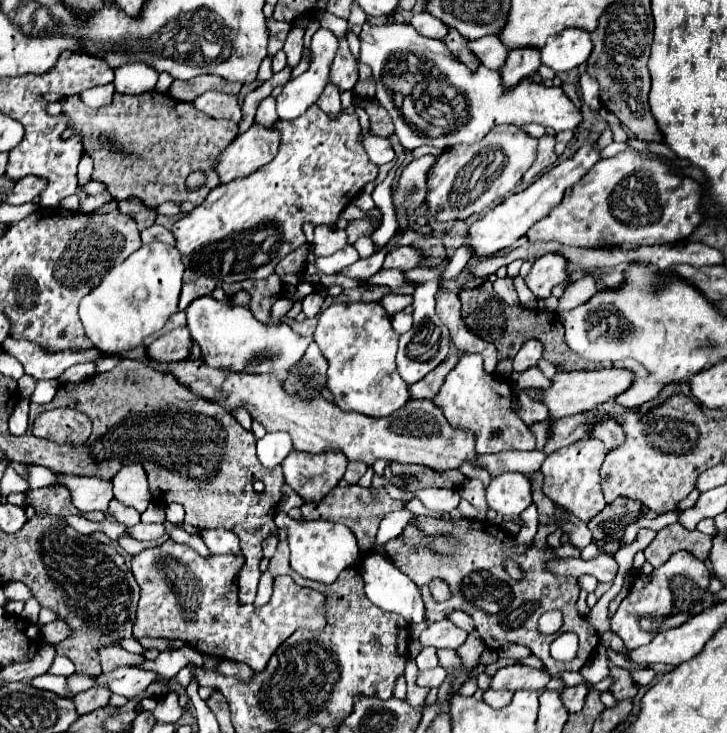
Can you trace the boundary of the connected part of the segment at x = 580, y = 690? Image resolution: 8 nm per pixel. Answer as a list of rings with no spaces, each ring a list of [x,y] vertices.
[[[578,684],[578,686],[574,686],[574,688],[564,688],[562,690],[562,694],[560,694],[560,698],[562,698],[562,704],[564,704],[564,708],[568,710],[568,714],[576,714],[576,712],[580,712],[582,710],[582,706],[584,706],[584,698],[586,698],[586,686],[588,684]]]

